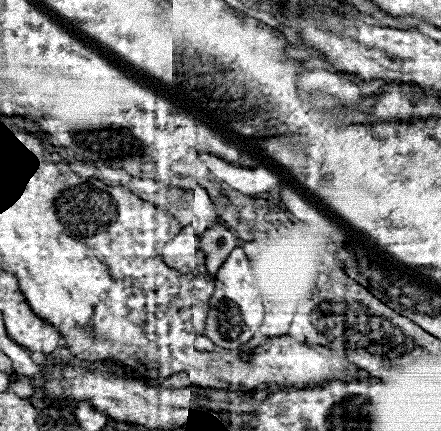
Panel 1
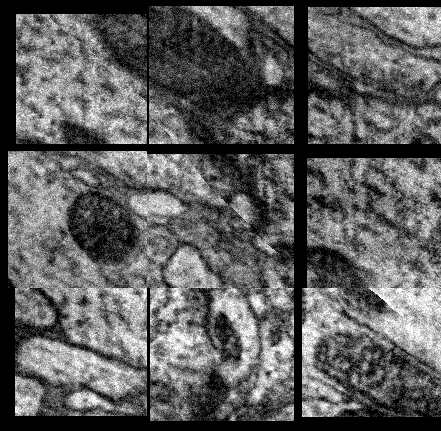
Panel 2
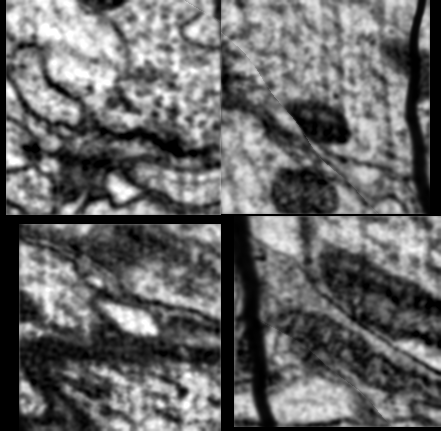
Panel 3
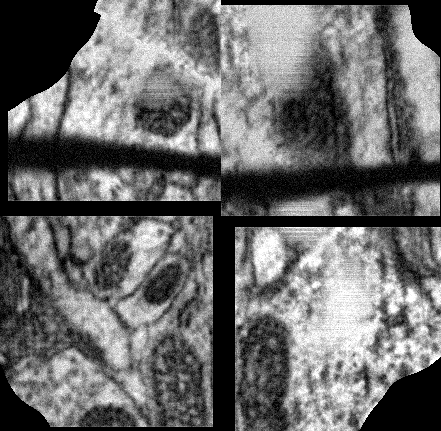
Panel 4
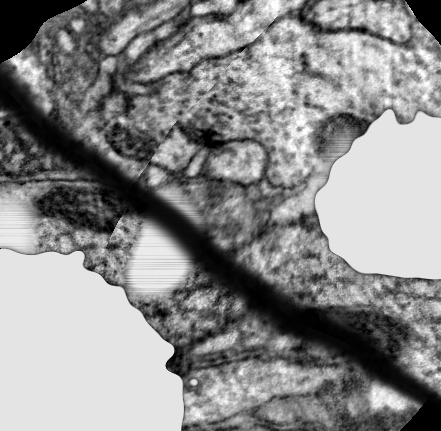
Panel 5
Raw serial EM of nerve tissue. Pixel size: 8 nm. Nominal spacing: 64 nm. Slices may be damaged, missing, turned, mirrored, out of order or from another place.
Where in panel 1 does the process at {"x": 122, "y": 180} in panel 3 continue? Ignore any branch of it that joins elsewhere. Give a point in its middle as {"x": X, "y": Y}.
{"x": 92, "y": 421}

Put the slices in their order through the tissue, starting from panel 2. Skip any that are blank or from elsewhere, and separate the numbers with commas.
2, 5, 4, 1, 3

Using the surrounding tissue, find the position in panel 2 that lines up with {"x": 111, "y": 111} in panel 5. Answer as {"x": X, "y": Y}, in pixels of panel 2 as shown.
{"x": 222, "y": 382}

